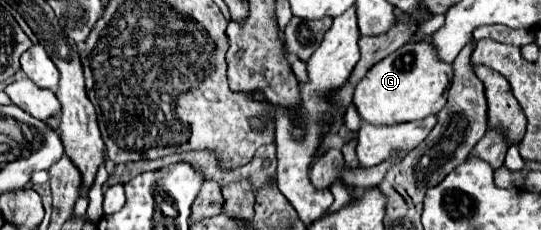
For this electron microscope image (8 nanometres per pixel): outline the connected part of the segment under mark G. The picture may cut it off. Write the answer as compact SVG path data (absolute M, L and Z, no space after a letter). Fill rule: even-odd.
M409 41L401 49L397 49L395 53L391 53L383 61L375 63L367 71L367 75L361 79L361 83L355 89L353 103L355 103L361 119L365 119L367 123L373 123L373 125L417 121L417 119L423 119L431 113L437 115L443 109L443 105L447 103L447 91L451 87L451 77L453 77L451 63L439 61L439 57L435 57L435 51L431 51L431 41Z

